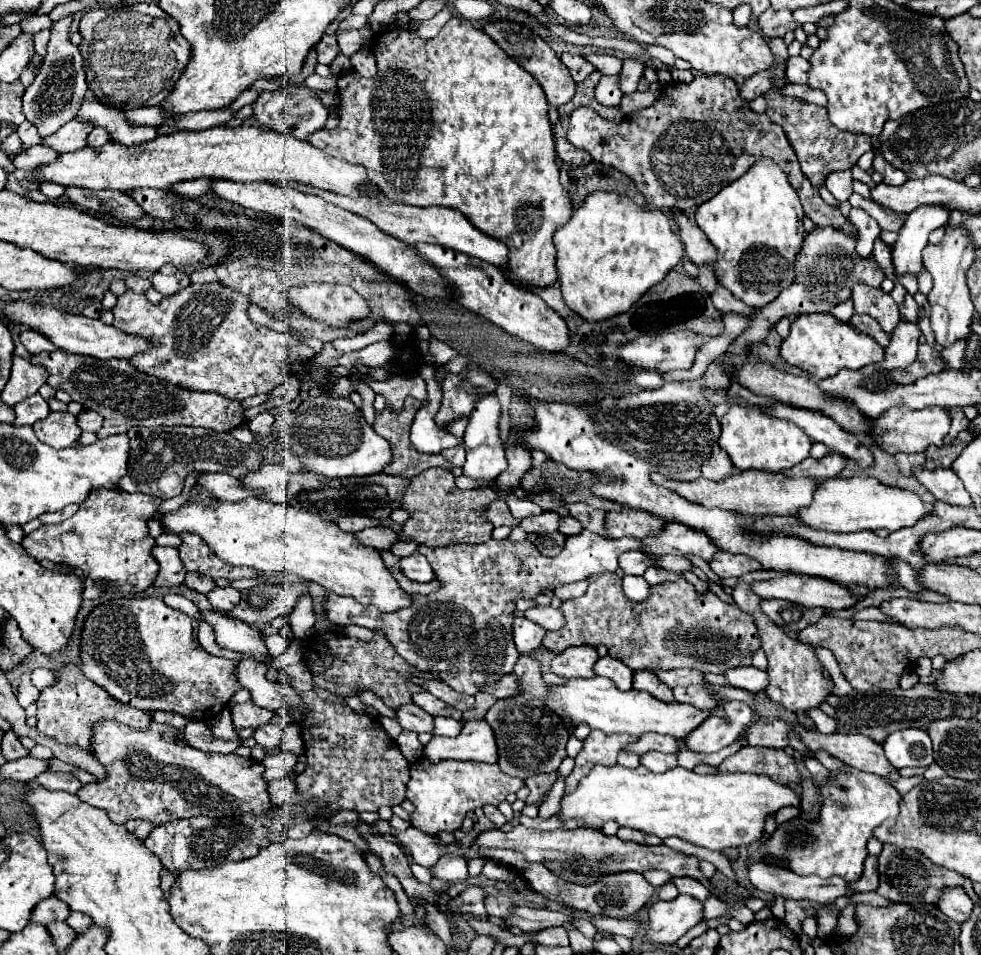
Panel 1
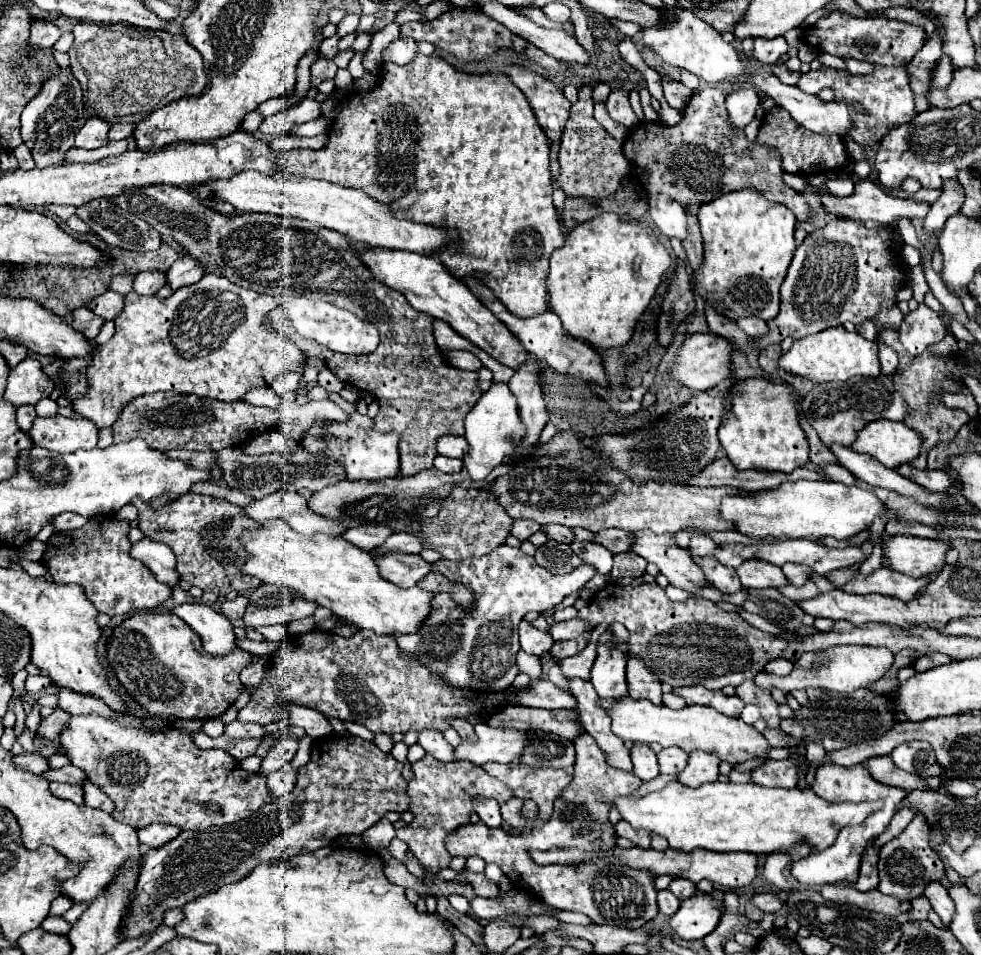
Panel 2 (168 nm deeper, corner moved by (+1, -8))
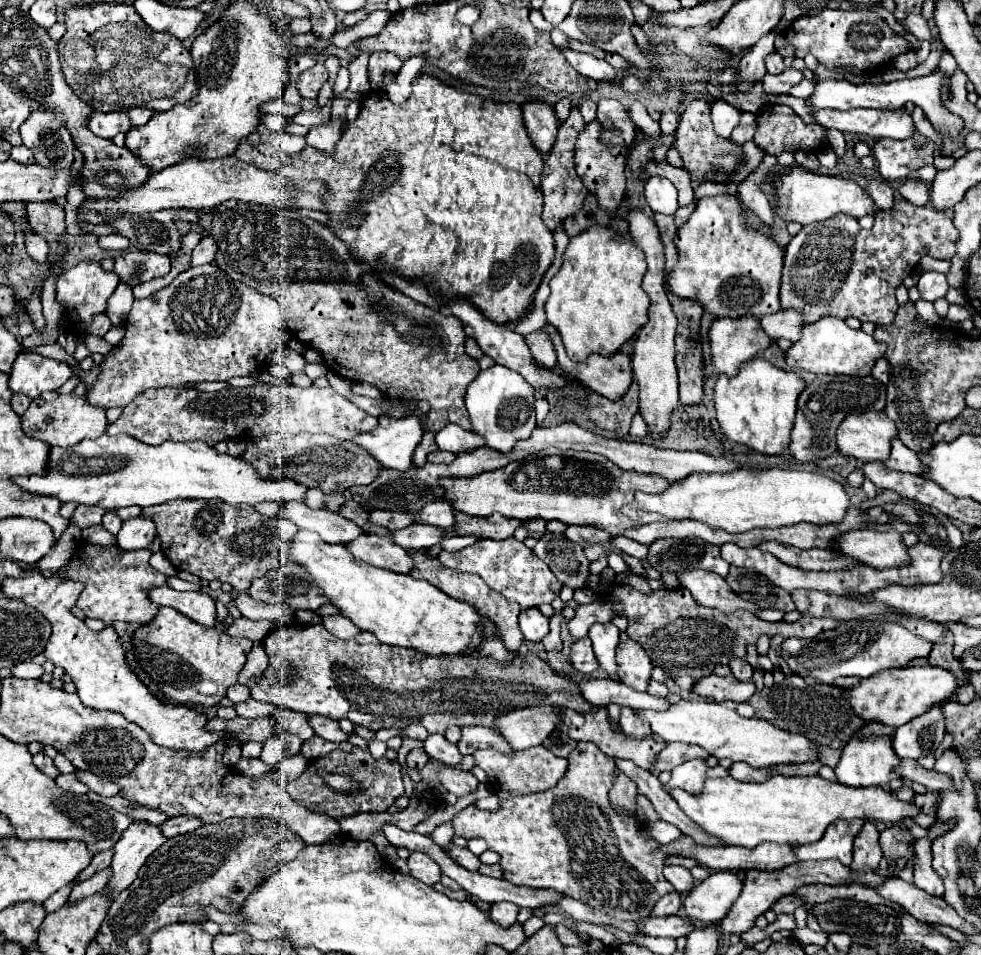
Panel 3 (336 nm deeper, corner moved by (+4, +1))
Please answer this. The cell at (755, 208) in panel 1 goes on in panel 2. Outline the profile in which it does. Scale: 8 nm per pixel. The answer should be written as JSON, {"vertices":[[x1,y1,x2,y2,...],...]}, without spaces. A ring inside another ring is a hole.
{"vertices":[[742,190,738,194,722,194,714,202,700,206,698,222,704,238,704,260,692,276,692,292,714,304,728,320,738,320,744,316,756,316,762,320,776,318,780,310,780,286,796,250,794,214,786,210,786,206,766,202,766,198,754,194,754,190]]}

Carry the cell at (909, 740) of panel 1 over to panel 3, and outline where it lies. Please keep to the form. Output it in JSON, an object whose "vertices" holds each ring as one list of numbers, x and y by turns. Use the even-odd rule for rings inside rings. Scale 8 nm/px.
{"vertices":[[935,707,921,717,897,727,893,737,893,751,897,757,907,759,921,759,933,755,939,743,945,737,945,725,941,707]]}

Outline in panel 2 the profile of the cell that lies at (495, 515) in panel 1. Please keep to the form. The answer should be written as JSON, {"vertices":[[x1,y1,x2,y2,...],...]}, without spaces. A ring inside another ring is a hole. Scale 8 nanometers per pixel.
{"vertices":[[514,520,512,524,512,536,516,536,520,542,528,540,534,532,538,532,542,526,538,526,536,522,530,522,530,520]]}

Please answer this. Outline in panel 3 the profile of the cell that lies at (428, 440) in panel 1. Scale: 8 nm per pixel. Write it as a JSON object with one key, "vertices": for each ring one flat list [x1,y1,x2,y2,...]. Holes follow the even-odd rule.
{"vertices":[[459,425,443,427,435,435,435,441,441,451,451,451,451,453,467,453,483,445,483,439,479,435,475,435,473,431,465,431]]}

